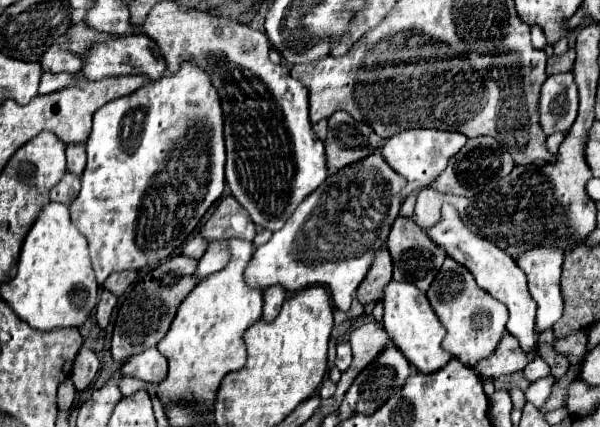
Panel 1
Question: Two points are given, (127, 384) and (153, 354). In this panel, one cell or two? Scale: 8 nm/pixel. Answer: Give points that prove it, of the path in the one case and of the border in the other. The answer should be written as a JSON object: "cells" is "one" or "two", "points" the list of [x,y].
{"cells":"two","points":[[120,374],[128,375],[129,377],[136,377],[141,381],[146,381],[147,383],[155,385]]}

